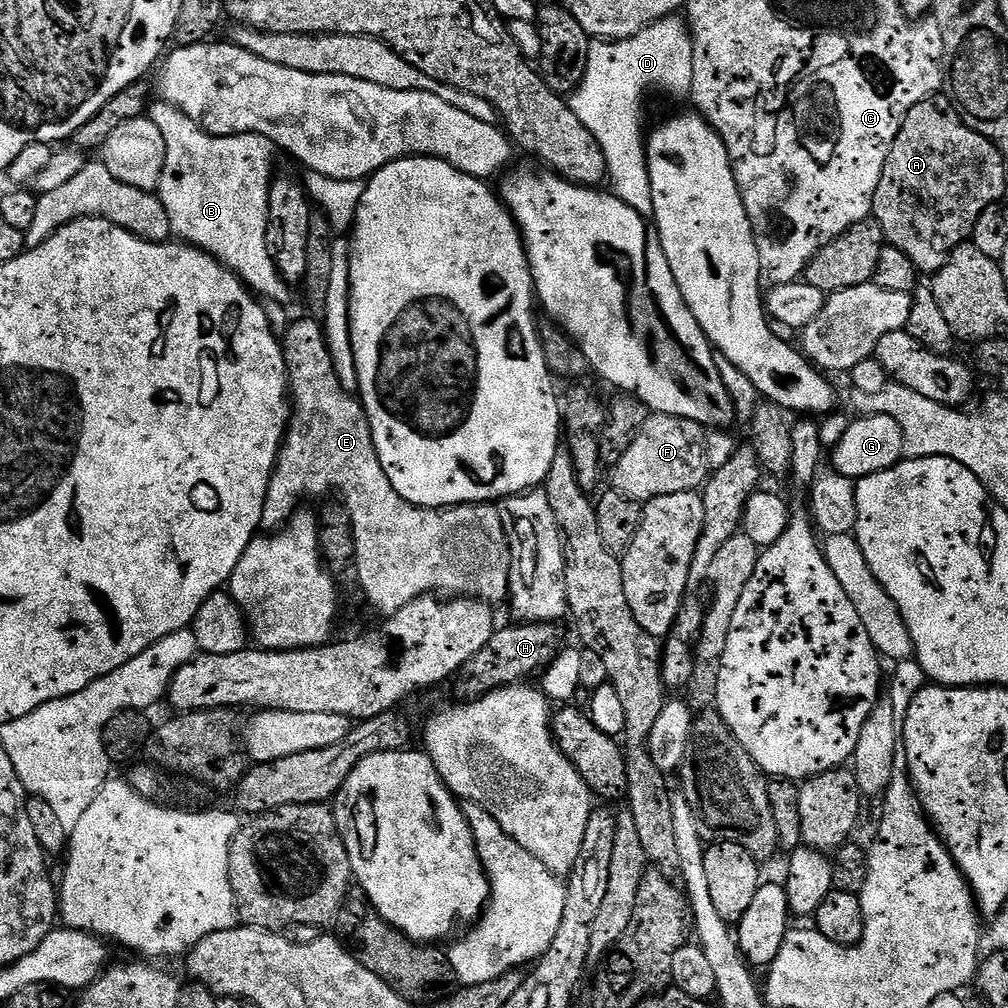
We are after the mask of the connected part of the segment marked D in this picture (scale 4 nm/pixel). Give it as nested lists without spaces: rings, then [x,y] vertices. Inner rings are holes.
[[[679,15],[663,16],[637,36],[624,40],[597,39],[588,45],[586,74],[571,93],[570,103],[582,126],[586,126],[586,130],[598,138],[598,146],[602,146],[608,167],[607,179],[610,184],[612,180],[611,191],[626,202],[626,206],[638,210],[642,217],[651,218],[654,214],[644,132],[644,95],[651,88],[657,88],[672,96],[687,97],[693,82],[692,29]]]

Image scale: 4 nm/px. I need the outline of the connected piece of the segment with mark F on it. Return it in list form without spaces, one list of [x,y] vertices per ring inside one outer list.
[[[661,412],[648,415],[646,426],[638,430],[638,438],[634,438],[630,450],[626,450],[626,454],[611,465],[611,491],[622,494],[622,498],[647,502],[666,494],[703,489],[710,475],[705,435],[705,428],[698,422]]]

